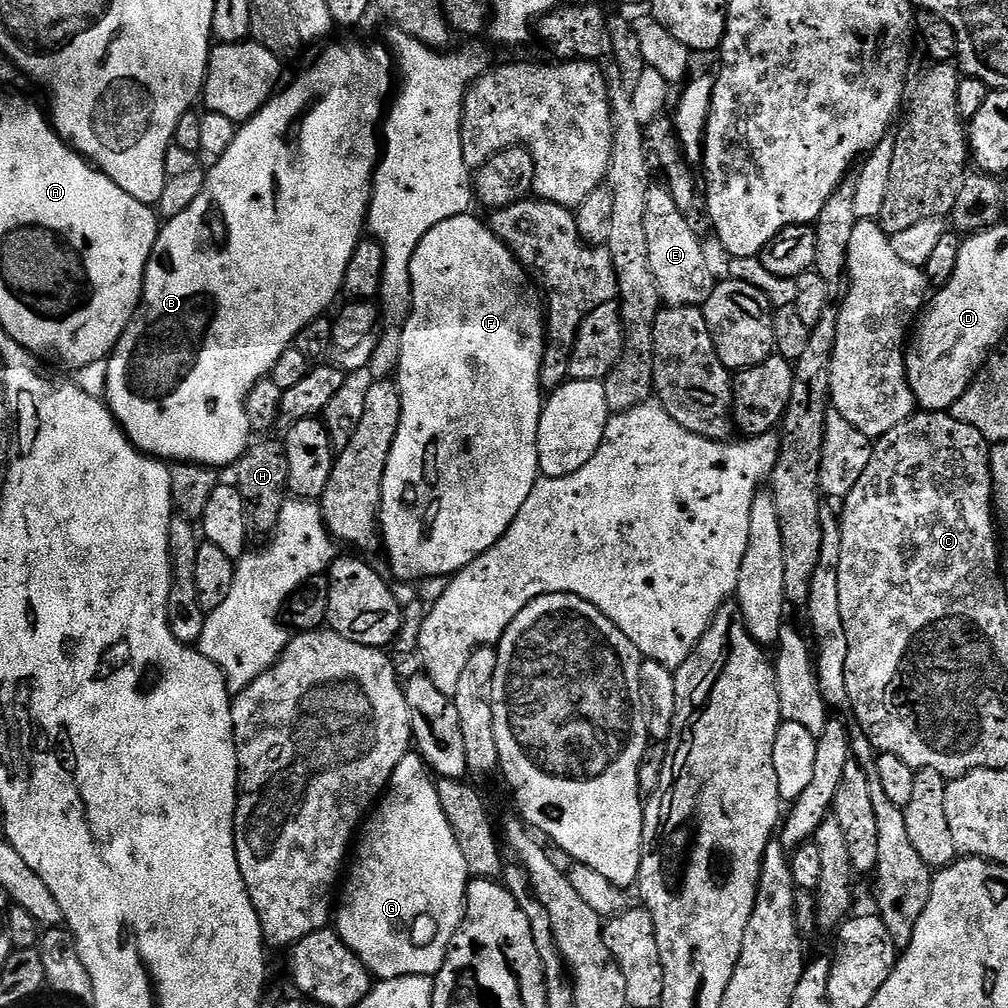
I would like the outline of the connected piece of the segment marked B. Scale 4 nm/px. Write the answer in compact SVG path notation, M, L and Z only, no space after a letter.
M352 40L345 44L330 45L284 93L281 91L273 95L258 110L258 114L237 127L234 142L230 142L228 149L213 163L216 165L207 169L202 194L198 194L198 198L194 198L194 202L190 202L182 214L167 221L157 231L154 250L144 271L144 292L140 295L140 305L136 307L132 321L107 359L108 410L123 428L128 441L144 455L165 462L235 465L248 451L254 436L244 405L250 390L254 390L256 383L271 373L268 371L283 358L284 351L295 345L296 335L310 322L325 315L332 303L337 303L336 295L341 295L346 266L350 266L350 254L354 254L356 243L362 239L362 229L368 219L372 182L378 163L378 129L385 119L386 105L394 92L394 56L385 45L384 48L380 44L355 44Z

